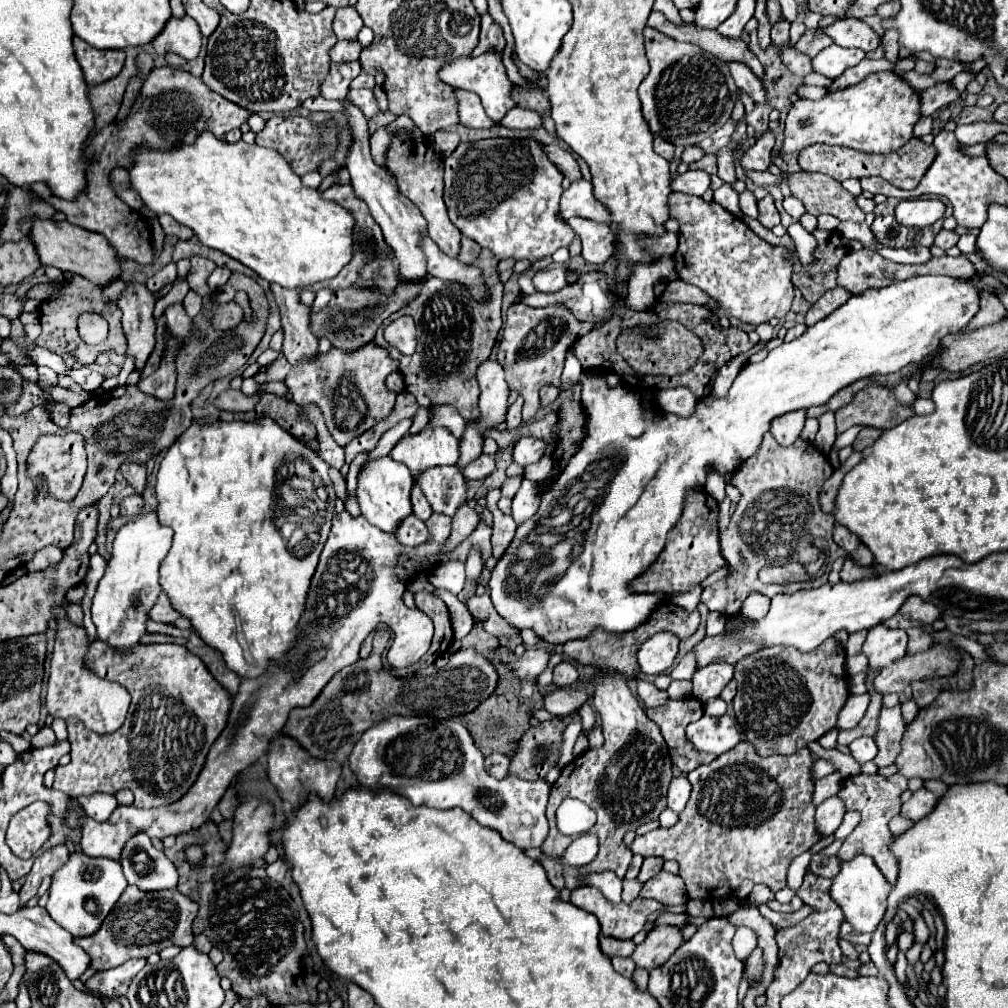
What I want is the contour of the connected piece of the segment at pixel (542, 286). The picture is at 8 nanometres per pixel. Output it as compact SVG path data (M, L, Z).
M553 266L549 270L537 272L533 276L533 284L539 292L557 292L569 284L571 268L569 266Z

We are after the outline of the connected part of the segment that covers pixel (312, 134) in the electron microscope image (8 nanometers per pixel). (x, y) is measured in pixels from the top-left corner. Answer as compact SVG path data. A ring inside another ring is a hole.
M273 116L271 120L267 120L265 128L257 134L257 144L263 148L277 150L289 162L291 170L299 176L317 170L319 162L327 160L335 152L335 142L337 142L337 134L333 124L329 128L323 124L315 126L301 116Z

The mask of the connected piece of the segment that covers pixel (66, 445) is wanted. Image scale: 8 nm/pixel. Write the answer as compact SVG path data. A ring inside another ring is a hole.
M69 432L69 434L41 434L37 442L33 444L29 458L27 458L27 474L31 478L43 478L47 486L47 492L53 494L57 500L71 502L77 496L77 490L81 488L81 480L85 474L85 448L81 434Z

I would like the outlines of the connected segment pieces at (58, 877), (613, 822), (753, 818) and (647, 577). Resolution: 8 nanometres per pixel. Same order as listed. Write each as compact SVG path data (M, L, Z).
M71 854L69 862L61 870L57 870L51 878L47 912L59 926L63 926L67 932L71 932L73 938L87 938L97 932L97 928L101 926L105 916L111 912L111 908L123 894L125 886L127 886L127 880L123 876L119 862L115 862L111 858L87 858L83 854Z
M599 670L599 674L591 680L591 686L593 708L603 720L605 744L597 750L587 750L561 770L559 780L551 788L547 804L547 820L551 832L541 846L543 854L551 858L559 858L563 854L565 836L555 830L555 810L563 798L583 800L591 810L597 812L597 824L591 828L591 834L597 834L599 838L599 854L589 866L565 870L565 887L570 891L585 885L580 881L580 876L587 872L613 870L619 878L625 876L633 852L623 846L623 836L625 832L637 830L641 824L659 818L665 808L667 786L673 780L673 764L665 740L659 728L647 718L637 698L631 694L629 678L623 674L613 674L613 670Z
M739 742L733 750L717 756L711 764L689 772L687 778L693 790L685 810L679 814L679 822L667 830L653 830L645 836L637 836L631 850L645 858L661 856L665 860L677 860L679 876L685 882L687 896L693 900L717 900L729 896L745 878L753 880L755 884L765 884L777 892L785 888L789 862L819 842L813 820L815 808L811 804L811 764L813 760L807 748L801 748L791 756L775 754L761 758L755 754L755 748L749 742Z
M689 490L685 496L685 506L681 520L669 530L667 542L659 558L635 580L629 582L631 592L687 592L693 584L703 582L709 574L725 564L719 550L719 532L717 532L717 500L701 490Z

